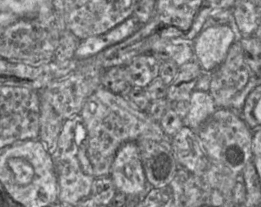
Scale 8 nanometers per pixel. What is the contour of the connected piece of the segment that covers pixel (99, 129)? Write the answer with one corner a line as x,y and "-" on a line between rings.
101,86
87,98
79,115
87,130
87,155
96,178
110,176
115,155
124,143
136,142
143,137
157,142
171,141
171,137
163,132
159,123
146,111
134,107
125,94
114,94

